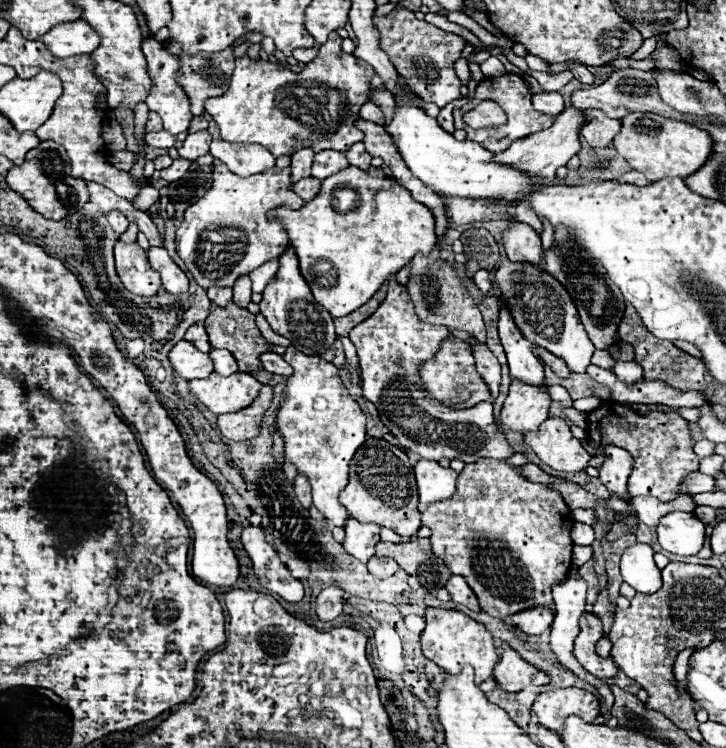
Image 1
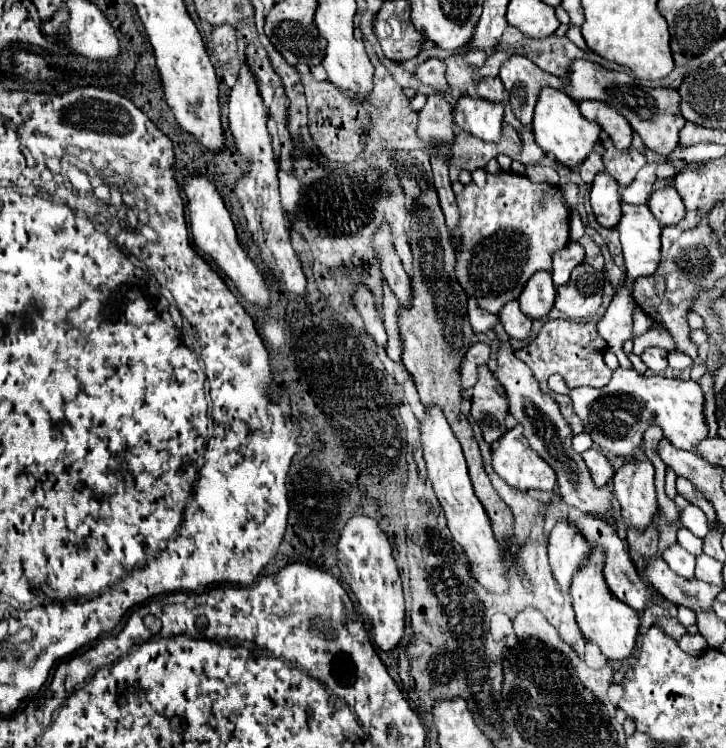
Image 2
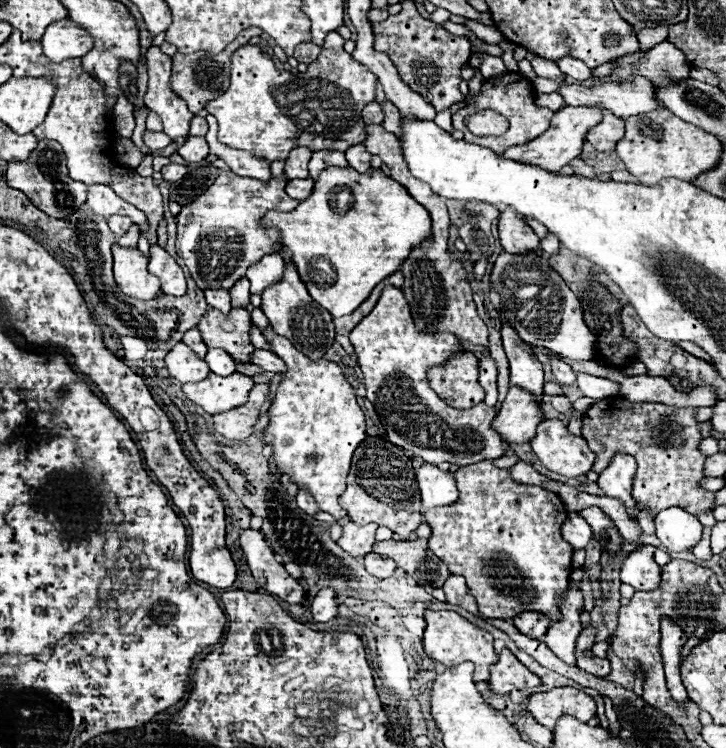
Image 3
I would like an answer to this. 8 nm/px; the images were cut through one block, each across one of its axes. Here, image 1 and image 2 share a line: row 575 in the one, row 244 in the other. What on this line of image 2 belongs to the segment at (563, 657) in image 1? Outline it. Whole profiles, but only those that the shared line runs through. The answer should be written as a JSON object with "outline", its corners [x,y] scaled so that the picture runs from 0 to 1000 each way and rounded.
{"outline":[[[785,324],[774,337],[763,340],[763,353],[760,353],[760,369],[763,369],[763,382],[774,382],[782,377],[785,364],[802,353],[804,348],[804,334],[796,324]]]}

